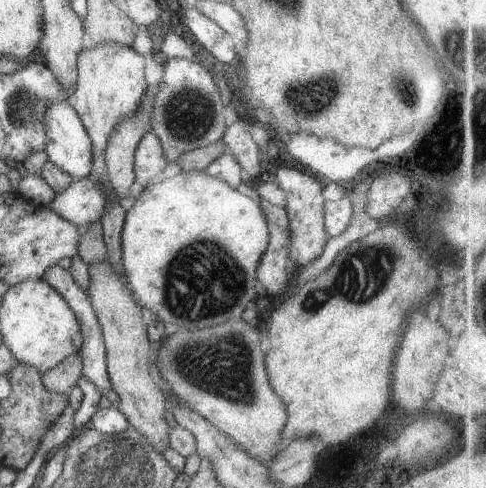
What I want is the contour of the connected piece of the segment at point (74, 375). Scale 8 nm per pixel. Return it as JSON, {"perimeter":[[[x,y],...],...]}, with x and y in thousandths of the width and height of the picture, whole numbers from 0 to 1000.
{"perimeter":[[[160,723],[146,727],[123,740],[117,752],[86,766],[86,787],[105,803],[140,807],[152,791],[160,789],[160,781],[169,773],[169,756],[167,730]]]}

